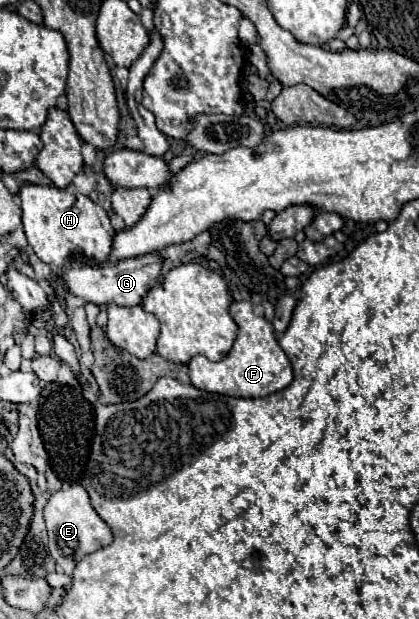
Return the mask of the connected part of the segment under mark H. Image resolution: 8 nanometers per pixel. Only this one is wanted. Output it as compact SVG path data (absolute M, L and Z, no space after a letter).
M24 182L18 196L22 208L24 234L28 238L28 244L42 262L58 270L66 266L68 258L74 252L84 254L94 264L104 264L108 260L114 236L110 218L88 196L76 192L72 184L68 188L56 188L56 186L36 186Z

